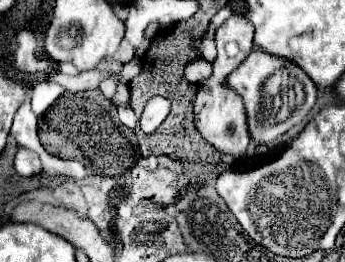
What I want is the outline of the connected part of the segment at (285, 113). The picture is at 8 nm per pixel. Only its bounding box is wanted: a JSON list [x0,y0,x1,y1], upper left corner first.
[227,47,317,145]

